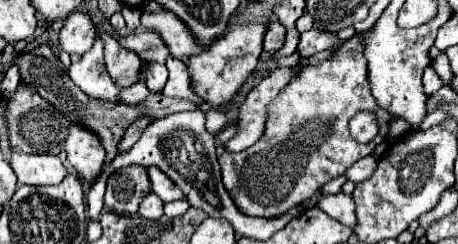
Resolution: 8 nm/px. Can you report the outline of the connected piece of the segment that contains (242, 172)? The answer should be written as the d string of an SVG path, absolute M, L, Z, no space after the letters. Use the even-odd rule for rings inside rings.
M356 33L326 61L300 69L278 97L268 103L266 131L252 147L240 153L224 151L218 157L224 187L244 215L278 217L290 207L302 205L326 181L346 173L352 163L372 155L374 147L388 139L392 115L372 97L366 63L364 37L362 33ZM364 109L376 113L380 133L374 141L358 145L350 137L348 121Z

